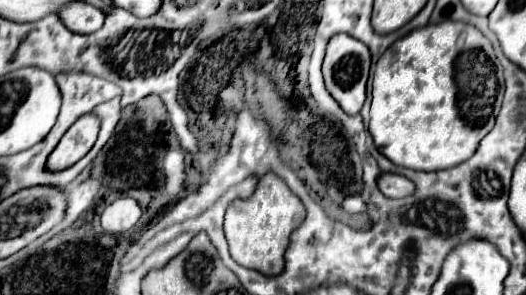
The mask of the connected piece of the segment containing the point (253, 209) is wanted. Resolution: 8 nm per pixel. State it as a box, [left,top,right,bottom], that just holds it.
[225,172,303,276]

